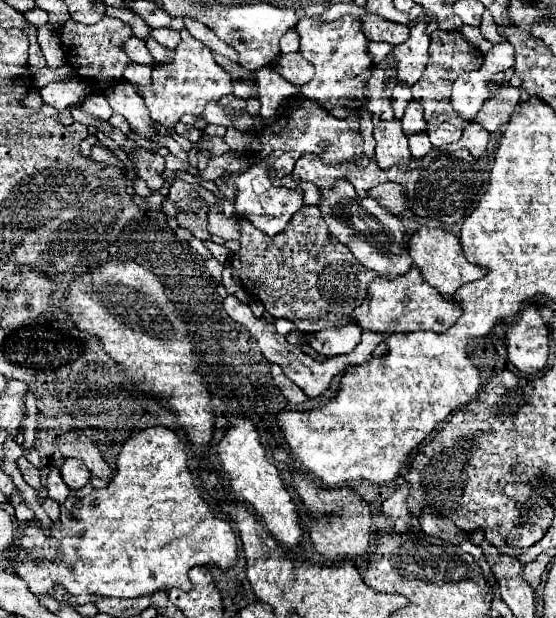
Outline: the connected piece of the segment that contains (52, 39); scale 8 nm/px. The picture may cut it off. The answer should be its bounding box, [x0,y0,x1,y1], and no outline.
[37,23,66,68]

